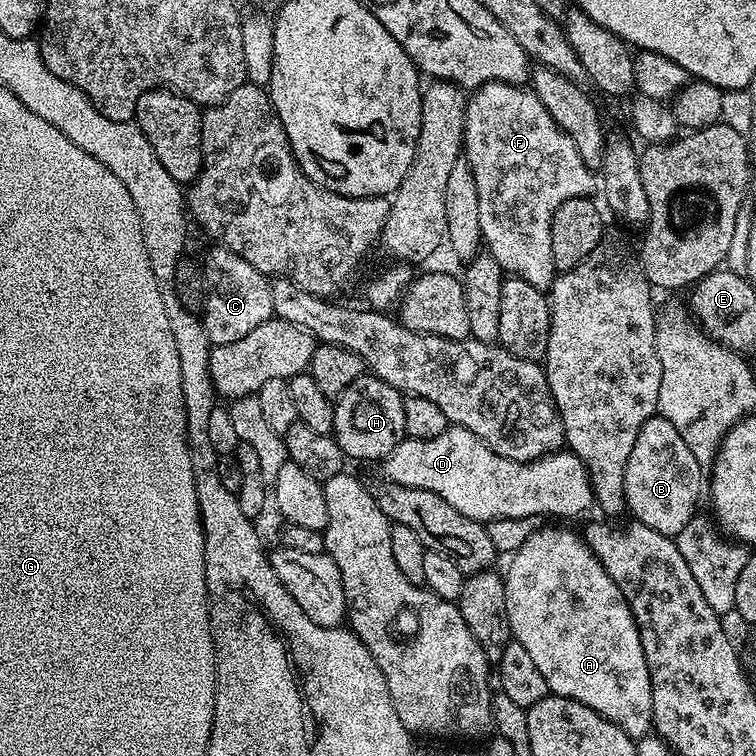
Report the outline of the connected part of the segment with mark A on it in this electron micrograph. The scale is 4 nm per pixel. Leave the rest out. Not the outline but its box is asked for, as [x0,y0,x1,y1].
[503,528,653,738]

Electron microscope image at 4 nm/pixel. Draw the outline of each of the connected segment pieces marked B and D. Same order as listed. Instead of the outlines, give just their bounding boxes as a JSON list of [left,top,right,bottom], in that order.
[[624,415,706,537],[382,426,593,522]]

